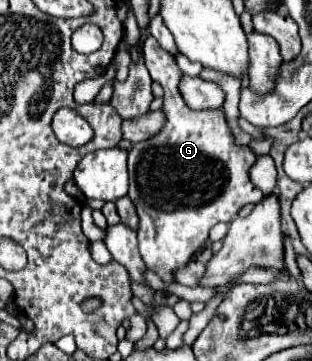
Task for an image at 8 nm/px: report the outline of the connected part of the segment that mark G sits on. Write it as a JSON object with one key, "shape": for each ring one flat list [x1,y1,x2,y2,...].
{"shape":[[151,35,143,43,143,53,151,79,161,83,165,91,163,111,167,123,155,137,131,147,129,199,139,213,141,257,147,269,169,283,173,273,183,269,193,253,203,247,213,225,231,221,243,205,261,201,263,191,249,181,249,167,257,157,249,145,237,145,223,111,193,111,185,105,179,91,183,73,175,57,159,47]]}

